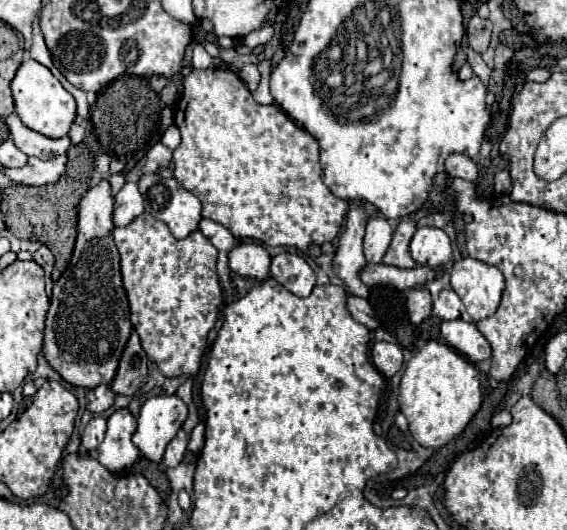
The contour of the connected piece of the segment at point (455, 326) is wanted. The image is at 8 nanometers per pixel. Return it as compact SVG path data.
M462 319L444 321L440 331L442 331L442 339L450 347L454 347L462 355L466 355L470 361L476 363L476 361L490 359L490 355L492 355L490 345L474 323L466 323Z

